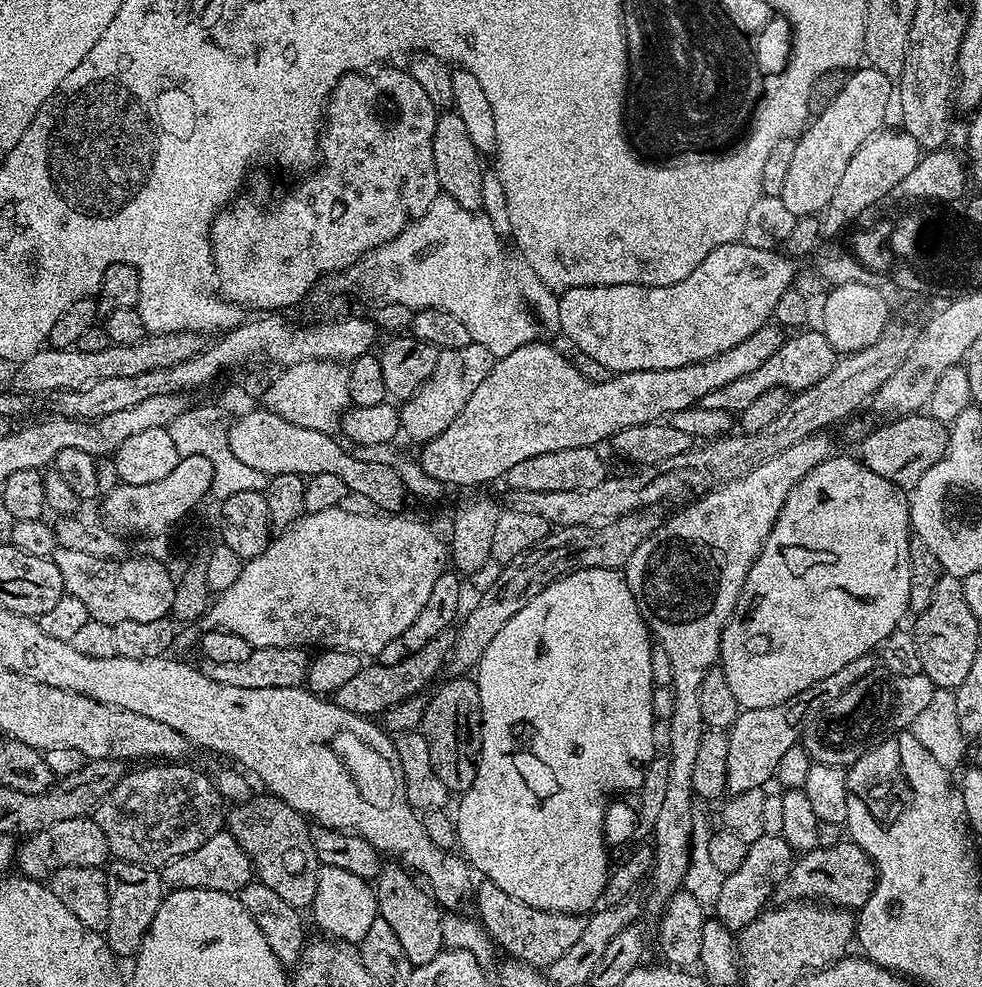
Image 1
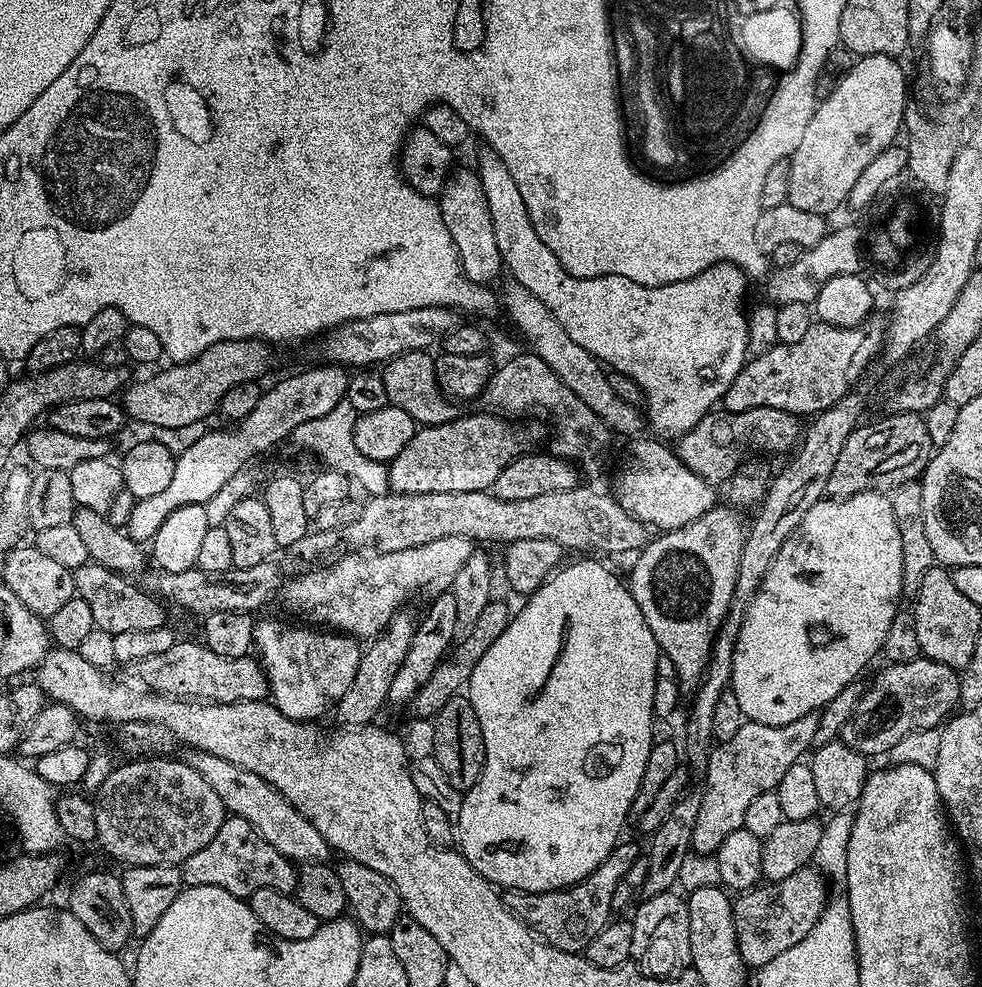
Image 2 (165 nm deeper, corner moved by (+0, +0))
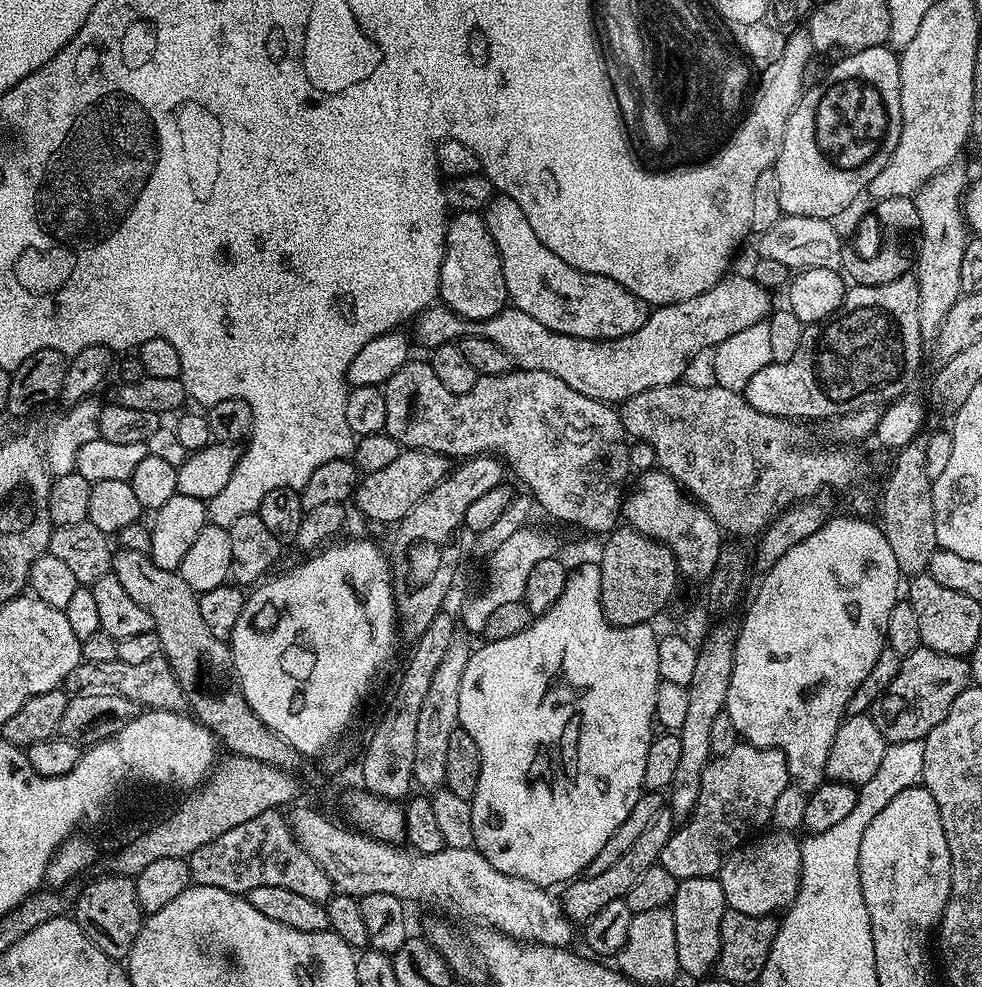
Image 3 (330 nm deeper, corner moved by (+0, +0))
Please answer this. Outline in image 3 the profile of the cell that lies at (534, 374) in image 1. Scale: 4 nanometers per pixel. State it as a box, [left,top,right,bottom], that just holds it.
[354,450,450,525]

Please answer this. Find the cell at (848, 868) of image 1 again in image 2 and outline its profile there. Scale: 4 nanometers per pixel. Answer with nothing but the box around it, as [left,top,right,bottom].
[733,866,830,969]

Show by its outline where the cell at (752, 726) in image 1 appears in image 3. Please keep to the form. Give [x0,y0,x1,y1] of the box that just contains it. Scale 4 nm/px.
[658,742,789,882]

